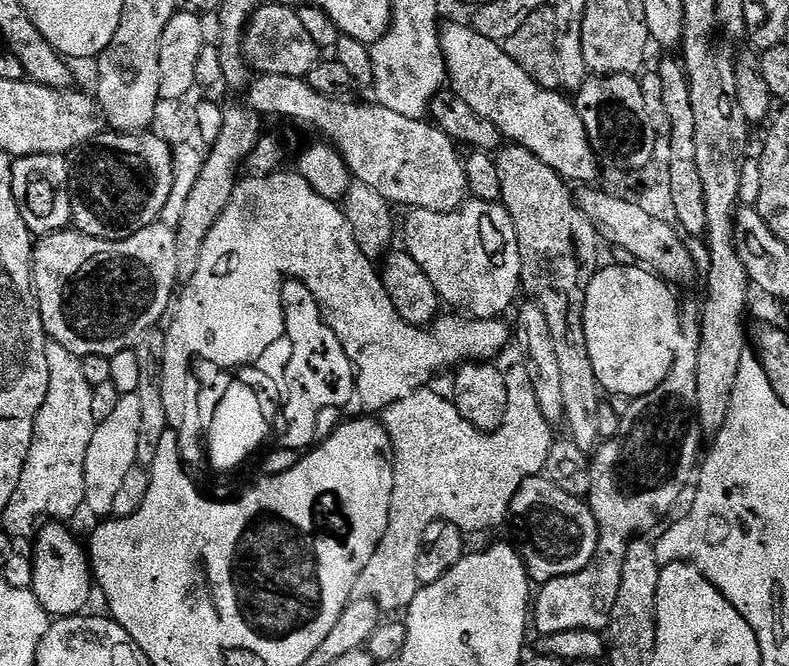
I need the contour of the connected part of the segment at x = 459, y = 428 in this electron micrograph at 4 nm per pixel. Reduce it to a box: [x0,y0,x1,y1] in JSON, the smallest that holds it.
[362,362,554,613]

